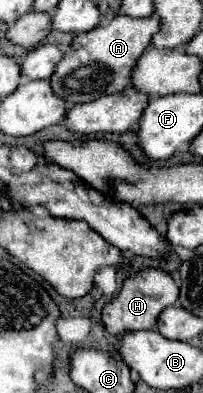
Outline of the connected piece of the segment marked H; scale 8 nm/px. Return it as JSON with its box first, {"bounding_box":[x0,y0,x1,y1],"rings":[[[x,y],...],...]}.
{"bounding_box":[101,268,179,336],"rings":[[[145,268],[137,274],[131,274],[123,282],[119,294],[103,306],[101,320],[111,336],[123,334],[127,330],[151,330],[155,326],[161,310],[167,306],[173,306],[177,302],[177,296],[179,296],[179,288],[165,270]]]}

